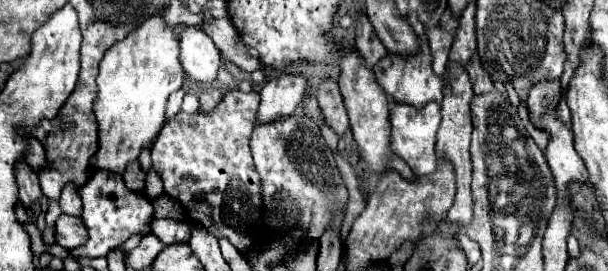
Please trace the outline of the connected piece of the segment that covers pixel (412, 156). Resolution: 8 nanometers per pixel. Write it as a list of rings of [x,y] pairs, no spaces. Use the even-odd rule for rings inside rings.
[[[432,101],[432,105],[426,105],[424,109],[408,109],[408,105],[396,107],[394,103],[390,123],[392,123],[392,151],[410,165],[414,175],[418,177],[432,175],[436,171],[434,143],[436,143],[436,131],[440,127],[440,105]]]

